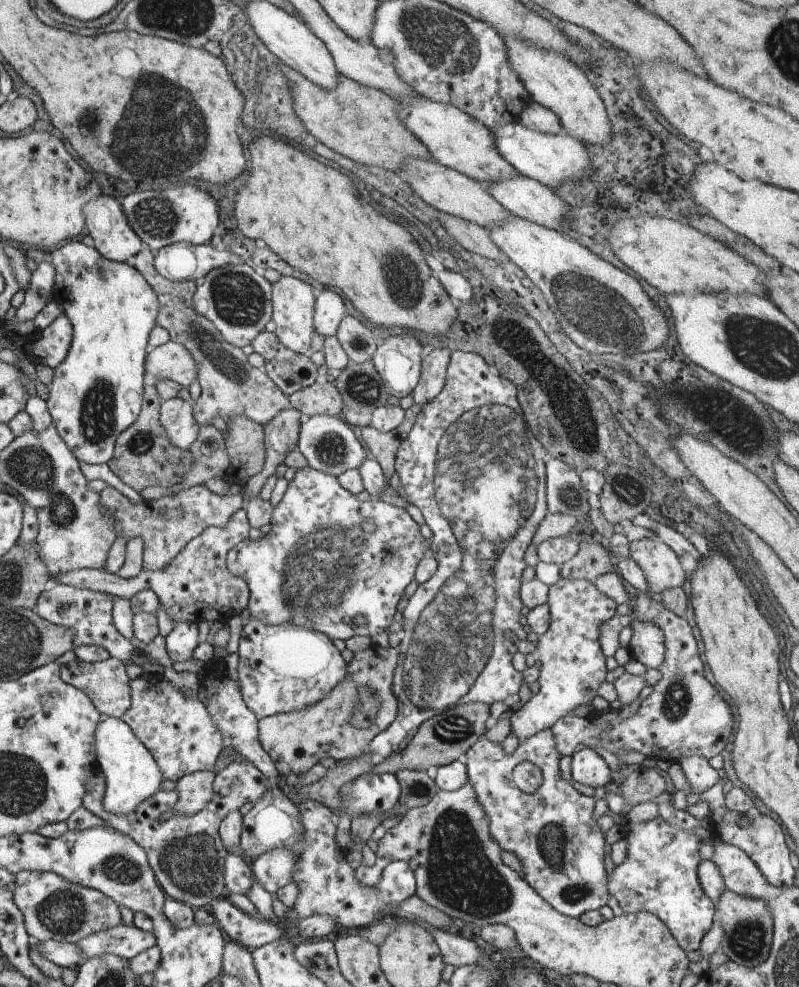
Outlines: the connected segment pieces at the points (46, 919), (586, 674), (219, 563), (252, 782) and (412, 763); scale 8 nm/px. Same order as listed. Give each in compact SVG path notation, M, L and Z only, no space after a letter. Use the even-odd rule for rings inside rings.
M20 871L15 875L13 899L25 918L30 938L77 943L95 932L122 923L118 902L95 888L71 883L55 872Z
M561 576L558 582L549 587L547 603L550 615L549 627L544 634L539 636L537 642L538 658L542 664L541 673L537 680L540 690L509 717L511 732L518 738L519 744L534 736L538 731L551 728L564 715L572 714L577 706L591 704L591 700L598 695L598 687L605 681L608 672L605 663L606 656L599 641L599 628L605 620L616 614L615 600L609 599L606 594L598 590L593 582L582 579L567 579Z
M244 508L238 510L223 527L213 526L205 528L205 531L200 536L197 536L192 542L186 544L185 548L168 566L160 570L148 570L144 568L138 573L138 576L123 579L119 574L107 573L104 569L80 569L70 571L59 577L54 577L50 574L52 578L51 584L64 583L71 587L90 589L112 596L118 596L120 599L128 599L129 601L132 601L132 598L141 590L153 590L156 596L158 596L159 602L168 609L169 616L172 617L171 619L175 624L182 621L198 624L203 620L206 620L206 622L208 620L229 620L232 616L242 614L242 611L249 606L249 600L251 598L251 592L249 591L247 582L242 580L241 577L234 576L228 570L227 566L227 556L230 550L248 538L248 520L246 520L244 511Z
M236 762L222 769L213 780L213 799L194 816L176 815L166 816L168 803L175 803L179 797L176 791L158 791L126 814L114 814L103 807L105 795L105 776L99 769L87 776L85 795L82 806L93 812L105 822L105 826L118 829L133 837L135 841L148 853L149 863L156 873L161 888L169 898L186 903L193 909L204 909L212 899L227 896L228 890L224 884L224 861L228 854L219 835L222 819L232 811L239 811L246 802L256 803L265 793L267 784L265 776L255 764ZM184 834L194 834L184 836Z
M460 701L446 709L440 716L433 716L421 724L420 730L411 738L404 751L380 759L371 768L372 773L395 773L396 770L427 771L430 766L442 767L453 763L461 754L467 753L478 739L485 734L490 706L484 703Z

